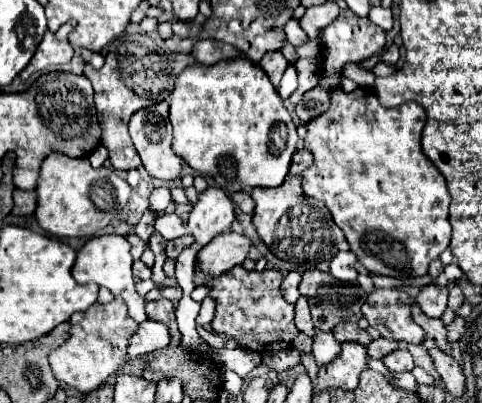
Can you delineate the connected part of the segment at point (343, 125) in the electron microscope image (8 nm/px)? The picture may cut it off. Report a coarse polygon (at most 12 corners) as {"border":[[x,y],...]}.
{"border":[[369,89],[307,123],[321,199],[369,273],[451,239],[427,111]]}

